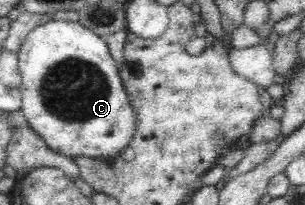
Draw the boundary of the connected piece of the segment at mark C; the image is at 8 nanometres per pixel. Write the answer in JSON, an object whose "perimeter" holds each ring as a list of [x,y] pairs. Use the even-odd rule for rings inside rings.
{"perimeter":[[[50,19],[28,33],[17,53],[21,74],[20,109],[30,128],[48,148],[70,159],[85,156],[112,162],[130,146],[138,128],[138,116],[134,108],[128,108],[128,91],[122,85],[117,62],[111,56],[105,38],[78,22]]]}

